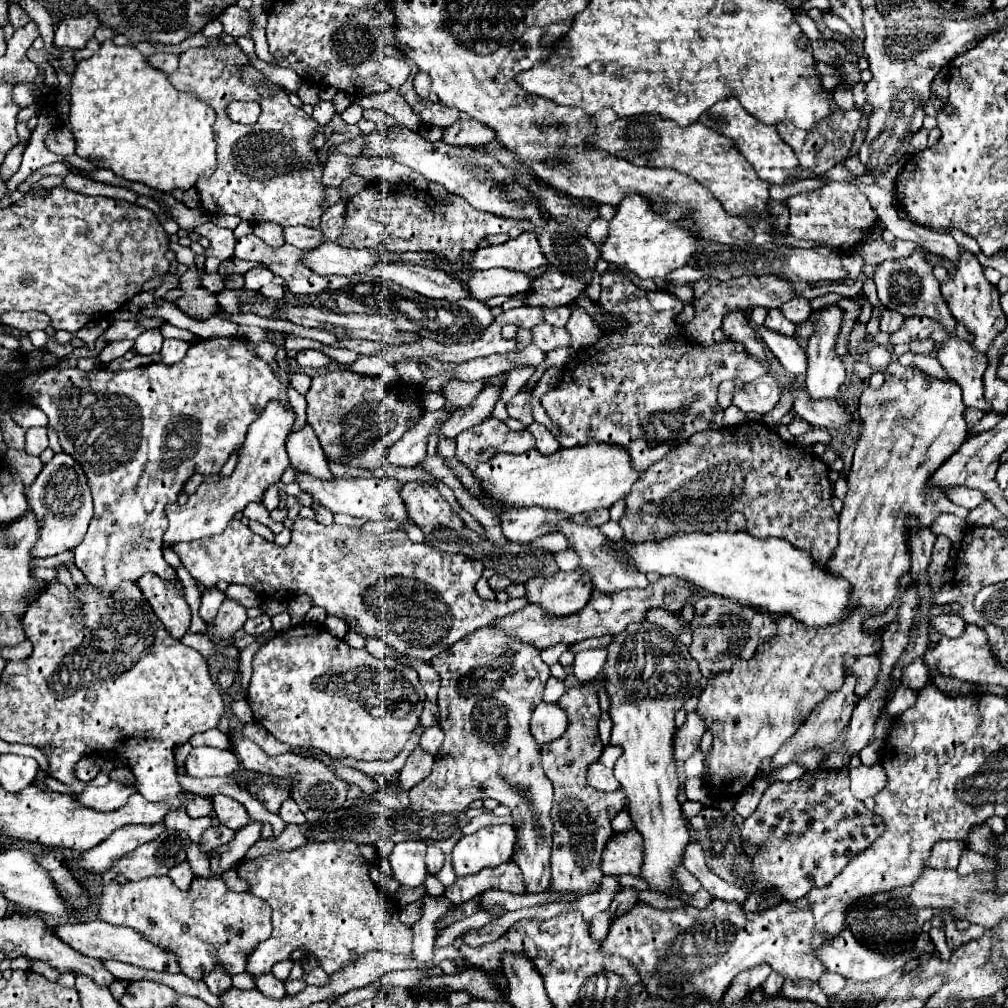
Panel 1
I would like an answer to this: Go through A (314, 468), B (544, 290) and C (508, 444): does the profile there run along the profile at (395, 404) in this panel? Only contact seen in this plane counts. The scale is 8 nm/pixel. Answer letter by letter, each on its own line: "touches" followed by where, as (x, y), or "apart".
A: touches (319, 440)
B: apart
C: apart

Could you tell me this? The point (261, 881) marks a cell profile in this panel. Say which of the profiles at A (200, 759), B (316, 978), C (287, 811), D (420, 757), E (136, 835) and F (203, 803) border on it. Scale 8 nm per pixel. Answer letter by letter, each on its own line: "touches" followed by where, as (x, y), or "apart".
A: apart
B: touches (324, 970)
C: apart
D: apart
E: apart
F: apart

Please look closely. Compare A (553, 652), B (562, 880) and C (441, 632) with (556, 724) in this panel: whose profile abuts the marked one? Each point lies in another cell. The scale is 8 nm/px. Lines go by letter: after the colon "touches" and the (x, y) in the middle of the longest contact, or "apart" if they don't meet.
A: apart
B: touches (565, 729)
C: apart

